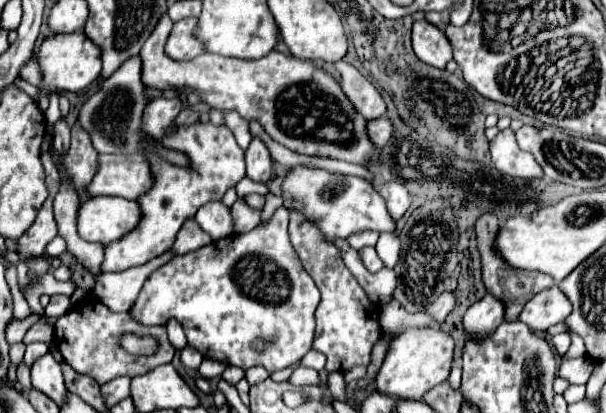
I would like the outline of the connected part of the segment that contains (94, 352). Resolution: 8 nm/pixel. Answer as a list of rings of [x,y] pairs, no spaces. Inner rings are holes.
[[[89,297],[89,301],[81,301],[75,309],[71,309],[69,313],[65,313],[57,325],[55,325],[55,345],[61,351],[61,355],[65,357],[65,361],[81,375],[89,375],[93,377],[99,385],[121,377],[121,375],[129,375],[129,377],[137,377],[137,375],[145,375],[151,369],[171,363],[175,349],[167,339],[167,331],[165,327],[143,327],[139,323],[135,323],[127,313],[113,313],[111,309],[107,309],[101,301]],[[125,333],[135,333],[135,335],[149,335],[155,337],[159,343],[159,349],[153,355],[131,355],[121,347],[121,335]]]

